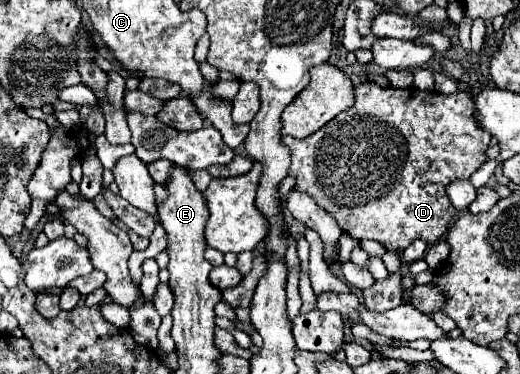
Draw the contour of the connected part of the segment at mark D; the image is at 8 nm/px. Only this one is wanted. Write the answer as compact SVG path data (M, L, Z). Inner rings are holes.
M370 80L362 82L362 84L356 86L356 102L354 102L354 106L350 110L344 110L334 120L330 120L326 126L322 126L320 130L316 130L314 134L306 136L302 140L282 136L282 144L292 154L288 176L296 178L294 190L310 194L322 210L326 210L328 214L334 216L340 230L350 234L356 240L376 240L376 242L384 244L386 250L390 250L390 252L402 252L414 240L422 240L428 246L432 246L432 244L442 240L442 236L450 230L450 226L456 220L456 208L450 204L450 198L446 198L446 186L450 182L454 182L454 180L470 178L472 172L476 172L486 162L486 148L490 146L492 136L486 134L484 130L478 130L472 112L474 112L474 104L472 104L472 100L470 100L470 96L466 92L456 92L456 94L446 96L446 94L438 94L438 92L424 92L424 90L418 90L414 86L410 86L410 88L394 88L394 86L382 88L382 86L378 86L376 82L370 82Z

